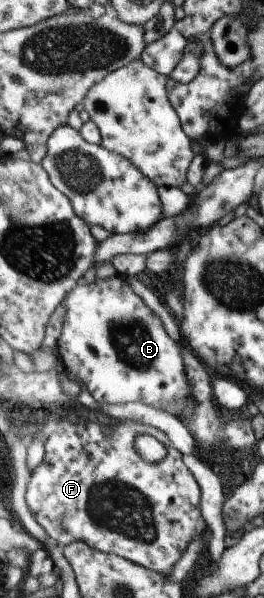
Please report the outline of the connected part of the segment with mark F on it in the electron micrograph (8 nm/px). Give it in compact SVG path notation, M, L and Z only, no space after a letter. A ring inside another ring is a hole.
M71 417L54 426L45 443L42 462L31 473L26 491L27 503L37 522L62 547L76 542L87 543L97 551L119 555L141 567L168 575L191 540L201 536L207 528L200 505L200 483L185 463L181 451L164 431L147 424L121 422L120 425L105 425L95 421L76 421ZM143 434L151 434L167 446L169 455L161 463L145 461L137 453L135 440Z

